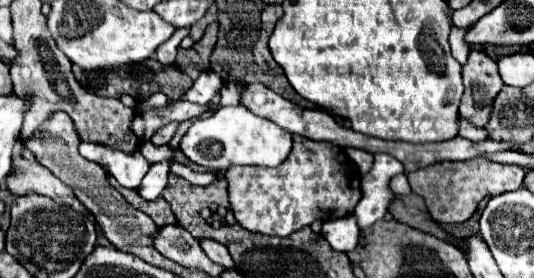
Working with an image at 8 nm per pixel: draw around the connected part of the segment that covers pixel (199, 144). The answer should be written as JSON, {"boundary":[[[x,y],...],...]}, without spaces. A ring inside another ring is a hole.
{"boundary":[[[242,105],[219,107],[207,119],[195,121],[183,135],[179,149],[189,161],[207,169],[227,169],[231,165],[259,165],[277,167],[291,151],[291,133],[277,127],[273,121],[263,119]]]}

